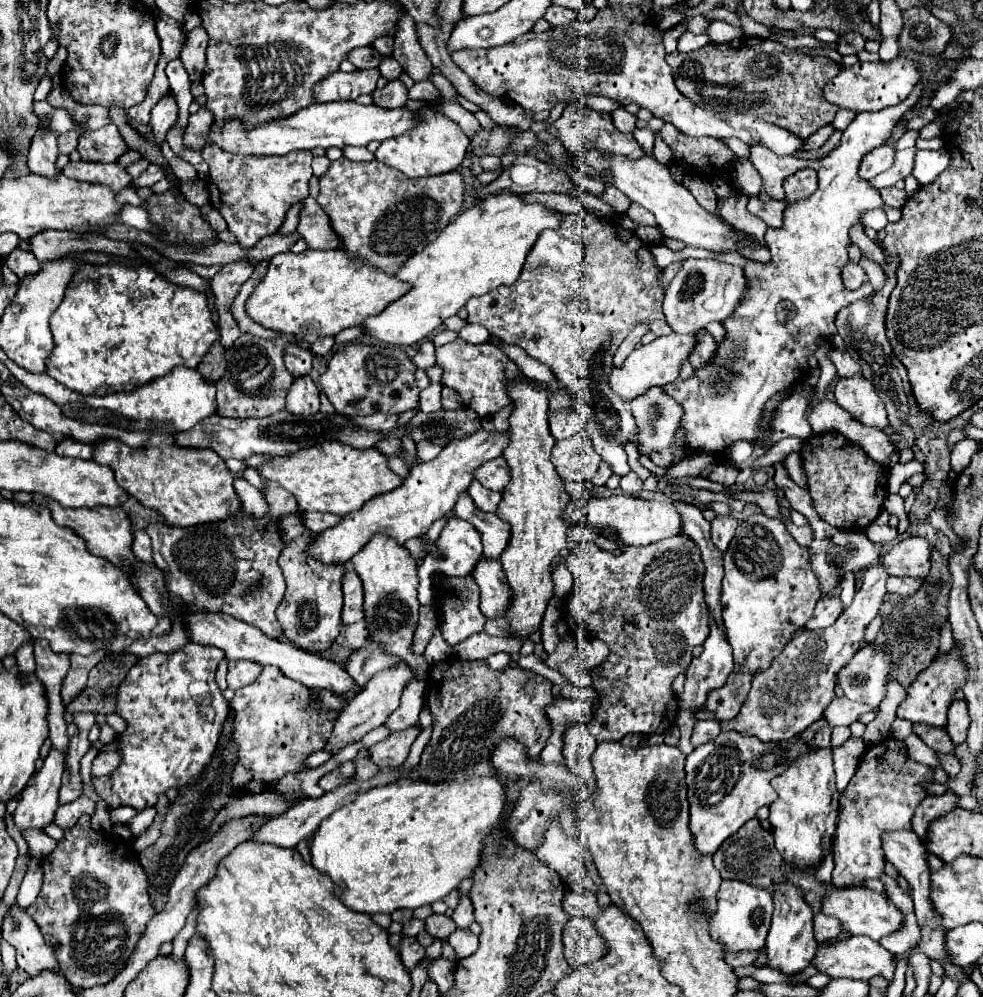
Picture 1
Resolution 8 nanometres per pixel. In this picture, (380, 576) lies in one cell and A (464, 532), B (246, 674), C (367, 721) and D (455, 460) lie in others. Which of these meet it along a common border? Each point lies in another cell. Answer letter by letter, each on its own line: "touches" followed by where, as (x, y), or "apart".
A: touches (418, 584)
B: apart
C: touches (409, 668)
D: touches (370, 538)

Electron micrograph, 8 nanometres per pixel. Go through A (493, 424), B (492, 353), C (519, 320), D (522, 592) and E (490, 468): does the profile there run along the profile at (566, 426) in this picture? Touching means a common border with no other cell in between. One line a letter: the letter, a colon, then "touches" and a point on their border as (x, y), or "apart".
A: apart
B: apart
C: touches (582, 417)
D: touches (549, 429)
E: apart

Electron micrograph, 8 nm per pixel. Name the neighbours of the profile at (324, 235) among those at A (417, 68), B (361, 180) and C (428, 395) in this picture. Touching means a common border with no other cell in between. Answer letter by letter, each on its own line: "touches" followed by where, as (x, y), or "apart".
A: apart
B: touches (330, 221)
C: apart

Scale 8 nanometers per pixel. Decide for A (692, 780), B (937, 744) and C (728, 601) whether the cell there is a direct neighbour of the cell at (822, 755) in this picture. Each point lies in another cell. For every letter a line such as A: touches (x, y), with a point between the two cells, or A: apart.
A: touches (783, 772)
B: apart
C: apart

